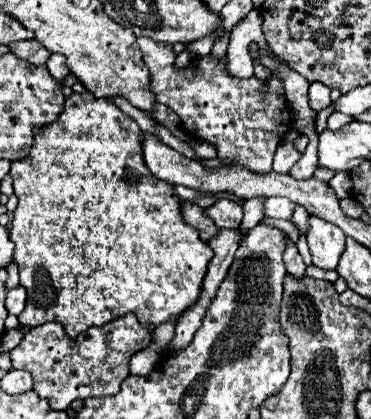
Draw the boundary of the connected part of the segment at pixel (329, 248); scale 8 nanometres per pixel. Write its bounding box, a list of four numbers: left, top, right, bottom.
[307,216,347,270]

